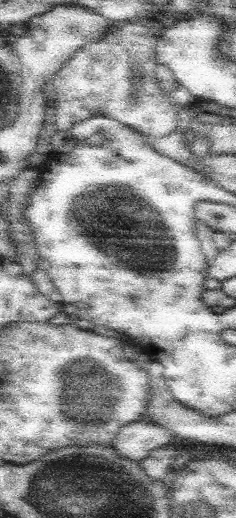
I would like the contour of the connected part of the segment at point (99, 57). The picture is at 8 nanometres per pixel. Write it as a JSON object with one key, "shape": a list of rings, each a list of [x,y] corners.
{"shape":[[[137,20],[122,27],[110,26],[99,41],[93,41],[73,53],[71,60],[65,63],[51,80],[55,87],[54,107],[57,131],[69,131],[79,120],[104,114],[133,127],[148,138],[161,139],[170,135],[177,128],[180,109],[170,93],[166,94],[160,90],[160,84],[156,80],[158,38],[157,30],[150,29]]]}

